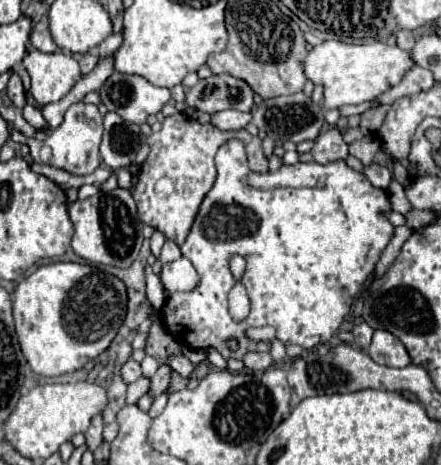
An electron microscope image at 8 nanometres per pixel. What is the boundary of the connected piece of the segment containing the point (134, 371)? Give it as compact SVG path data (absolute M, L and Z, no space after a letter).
M130 358L130 360L122 366L120 372L122 372L122 380L124 380L126 384L130 384L130 382L134 382L134 380L140 378L140 364Z

